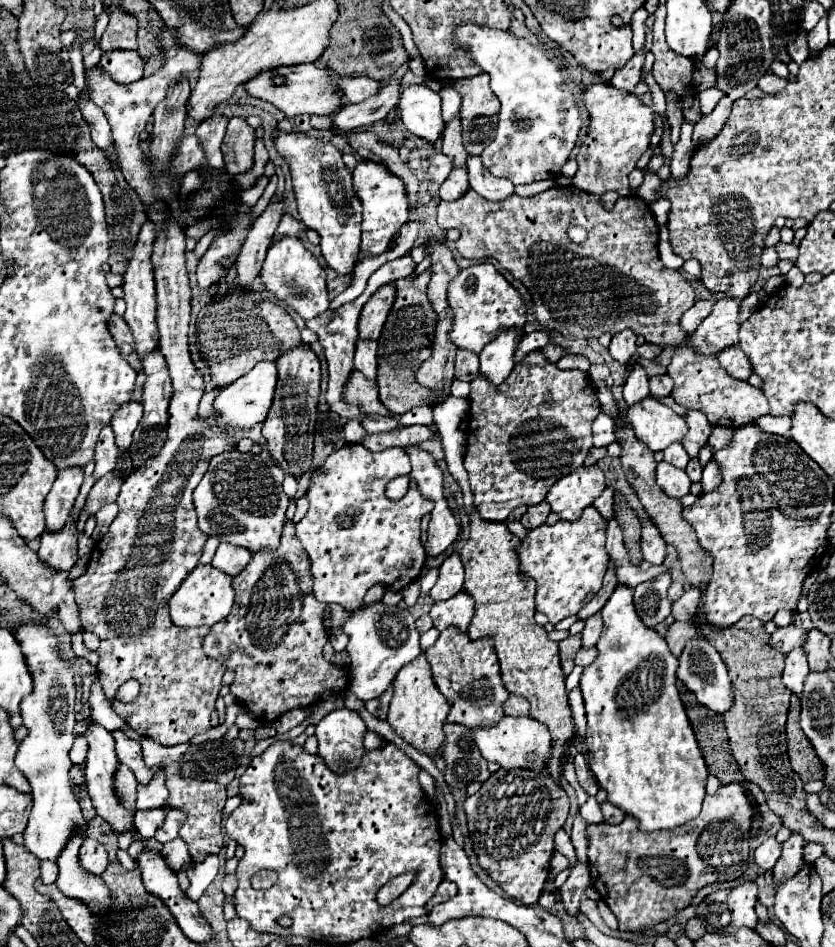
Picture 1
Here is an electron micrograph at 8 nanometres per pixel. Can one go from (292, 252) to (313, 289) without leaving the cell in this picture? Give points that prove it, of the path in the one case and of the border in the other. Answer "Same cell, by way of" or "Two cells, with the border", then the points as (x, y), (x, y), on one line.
Same cell, by way of (306, 269)

